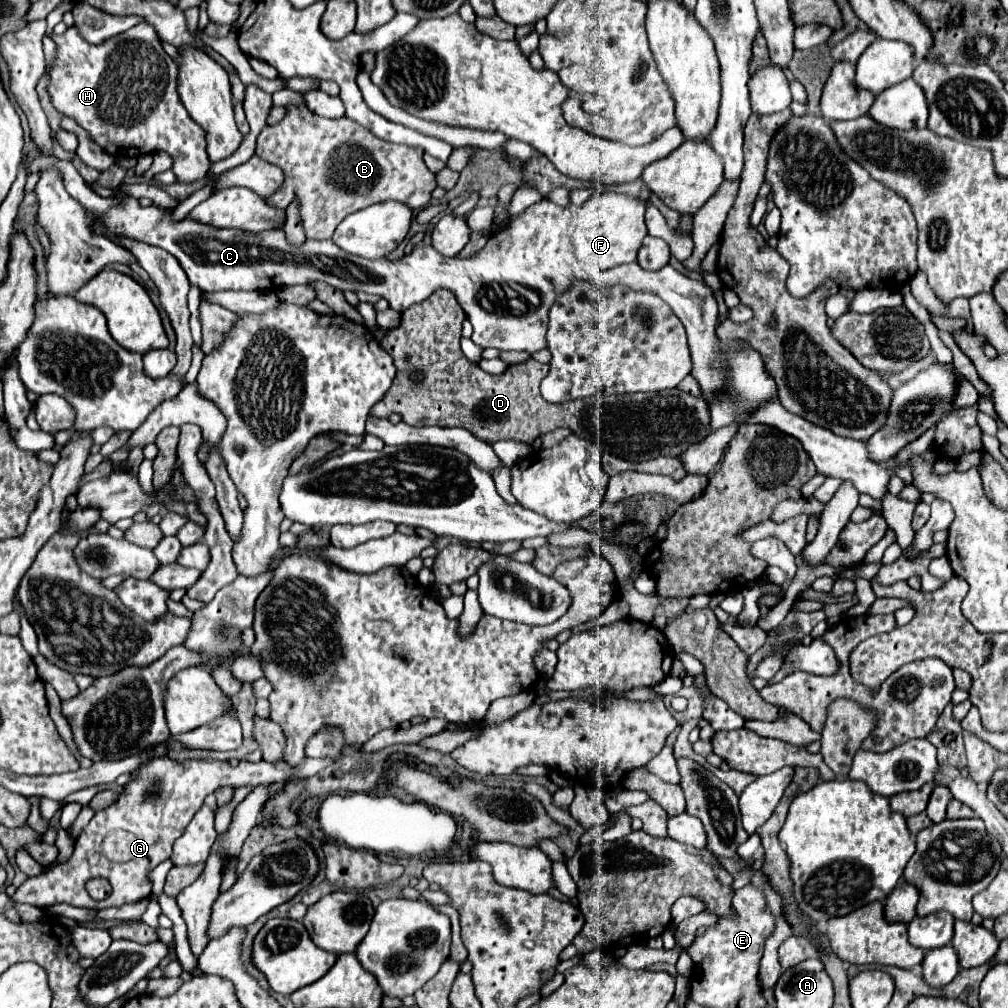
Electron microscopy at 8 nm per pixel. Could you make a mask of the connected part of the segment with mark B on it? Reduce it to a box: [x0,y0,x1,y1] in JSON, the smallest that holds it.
[255,106,437,240]

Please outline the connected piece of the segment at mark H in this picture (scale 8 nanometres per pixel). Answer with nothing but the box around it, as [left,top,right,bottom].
[49,24,211,182]

